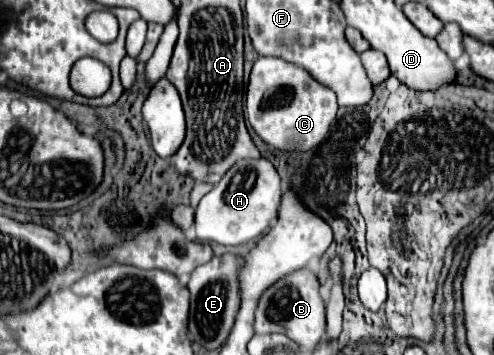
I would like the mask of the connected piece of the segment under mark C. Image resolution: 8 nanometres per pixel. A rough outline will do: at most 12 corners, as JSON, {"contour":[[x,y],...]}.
{"contour":[[259,57],[245,111],[279,151],[309,151],[337,115],[329,87]]}

